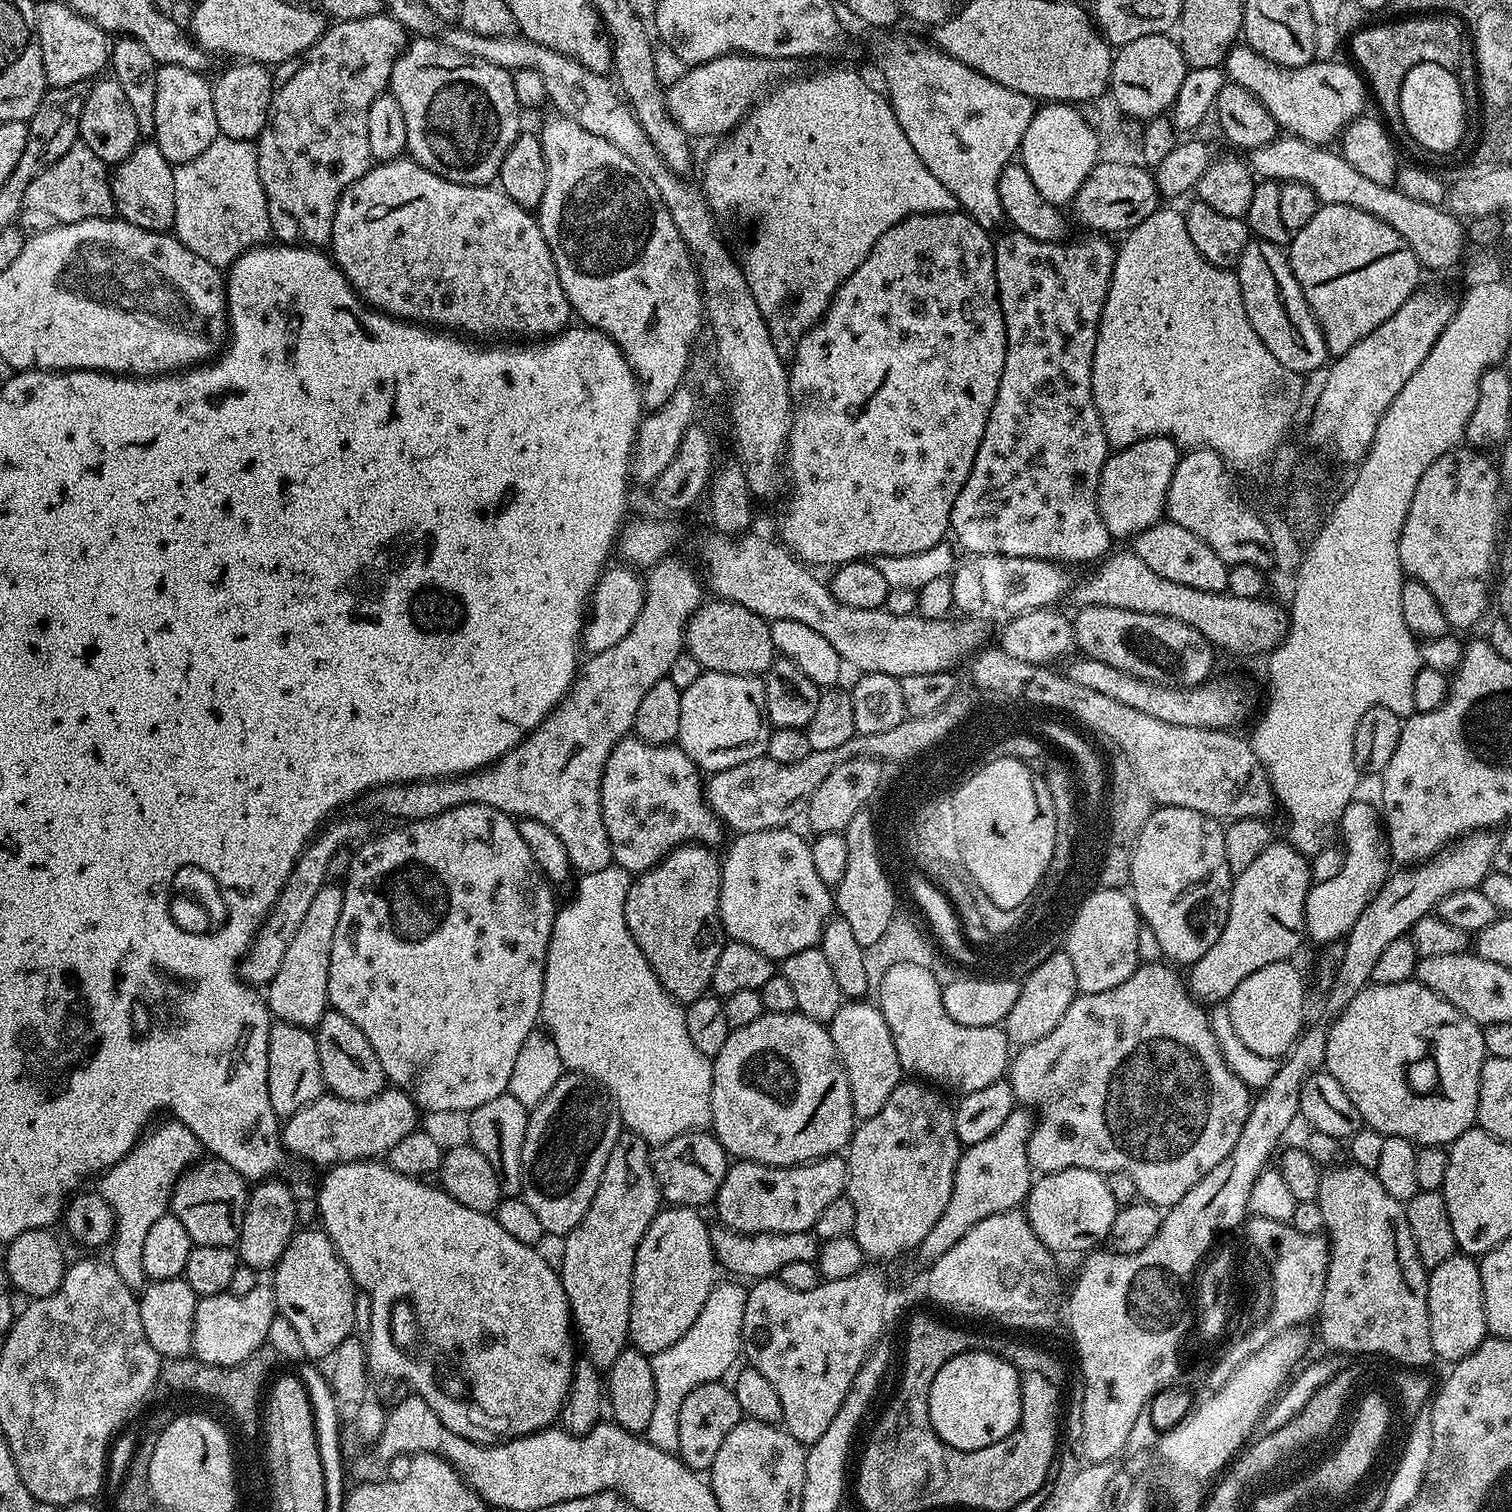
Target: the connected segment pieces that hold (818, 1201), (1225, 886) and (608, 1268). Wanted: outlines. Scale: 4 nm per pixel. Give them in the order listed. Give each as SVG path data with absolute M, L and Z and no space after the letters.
M840 1154L786 1168L740 1160L729 1167L716 1195L714 1209L723 1227L733 1233L807 1232L815 1229L816 1220L826 1206L845 1195L847 1186L848 1166Z
M1161 805L1148 816L1131 849L1129 883L1137 912L1145 925L1153 930L1163 955L1172 958L1173 963L1180 962L1185 966L1196 963L1217 941L1228 920L1234 874L1228 863L1225 838L1223 825L1212 816L1188 807Z
M628 1130L620 1137L620 1141L614 1146L614 1150L610 1150L610 1158L606 1158L606 1170L602 1170L602 1182L598 1186L598 1190L594 1194L594 1198L590 1202L590 1206L586 1210L586 1214L582 1218L582 1222L577 1228L572 1229L568 1233L564 1244L564 1265L559 1265L560 1281L566 1290L566 1298L568 1299L568 1307L572 1310L572 1323L574 1325L575 1335L578 1337L578 1344L584 1347L584 1356L586 1360L599 1370L607 1370L611 1364L618 1358L618 1354L623 1352L629 1343L628 1327L630 1326L630 1306L632 1305L632 1275L634 1274L634 1262L636 1261L636 1251L642 1242L642 1238L646 1234L646 1230L650 1226L650 1222L661 1211L662 1197L660 1195L660 1185L656 1183L656 1175L652 1169L652 1158L650 1155L650 1146L635 1132Z

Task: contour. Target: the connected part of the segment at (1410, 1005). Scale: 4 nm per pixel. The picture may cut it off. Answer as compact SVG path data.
M1415 979L1401 984L1372 984L1363 988L1337 1016L1340 1017L1333 1022L1332 1028L1327 1029L1328 1041L1324 1055L1324 1068L1340 1083L1342 1090L1346 1090L1350 1102L1354 1102L1361 1121L1367 1127L1372 1128L1383 1137L1406 1138L1417 1146L1451 1146L1463 1132L1468 1131L1476 1124L1476 1111L1480 1097L1480 1075L1486 1059L1484 1030L1481 1025L1475 1024L1470 1017L1462 1014L1450 1002L1446 1002L1437 992L1430 990Z

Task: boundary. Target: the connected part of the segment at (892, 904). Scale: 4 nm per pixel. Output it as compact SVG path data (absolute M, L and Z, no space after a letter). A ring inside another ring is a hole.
M861 810L850 818L848 827L842 835L848 844L848 861L840 883L834 888L834 908L839 919L854 930L854 938L864 949L871 946L878 938L882 938L888 929L889 921L897 915L896 892L892 889L889 873L886 871L877 843L877 821L872 821L868 810Z

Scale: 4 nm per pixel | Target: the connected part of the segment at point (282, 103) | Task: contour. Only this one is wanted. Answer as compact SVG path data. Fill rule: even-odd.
M324 37L303 55L308 60L304 58L300 72L296 72L296 64L291 60L275 69L272 108L268 112L268 124L255 145L256 152L254 148L254 172L260 177L268 199L271 235L281 244L324 246L332 239L332 223L341 194L373 167L366 118L374 98L388 88L392 72L348 72L348 60L352 56L328 56L328 40Z

